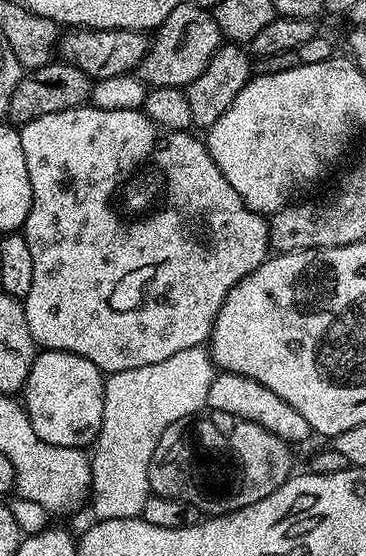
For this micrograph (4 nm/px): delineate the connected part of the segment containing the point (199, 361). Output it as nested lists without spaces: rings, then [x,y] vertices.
[[[203,346],[182,349],[182,353],[174,353],[174,357],[166,357],[166,361],[158,361],[158,365],[142,365],[138,369],[113,371],[104,380],[104,408],[102,409],[102,429],[90,451],[92,460],[92,489],[90,492],[90,508],[101,519],[135,519],[143,516],[144,506],[150,498],[147,482],[124,483],[124,463],[147,463],[154,457],[154,449],[158,449],[158,441],[170,425],[179,419],[191,419],[201,414],[200,410],[208,407],[210,381],[218,374],[218,368],[212,356]]]

